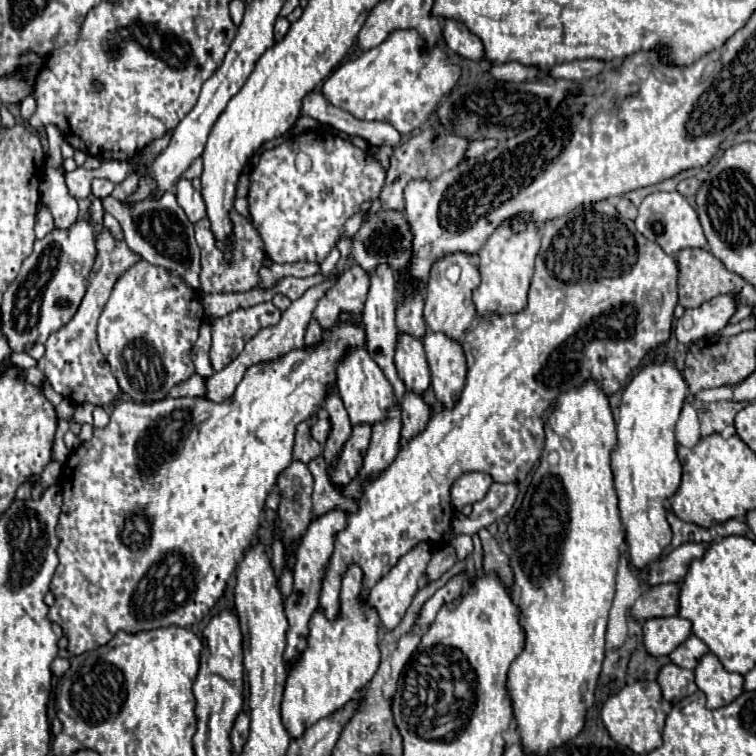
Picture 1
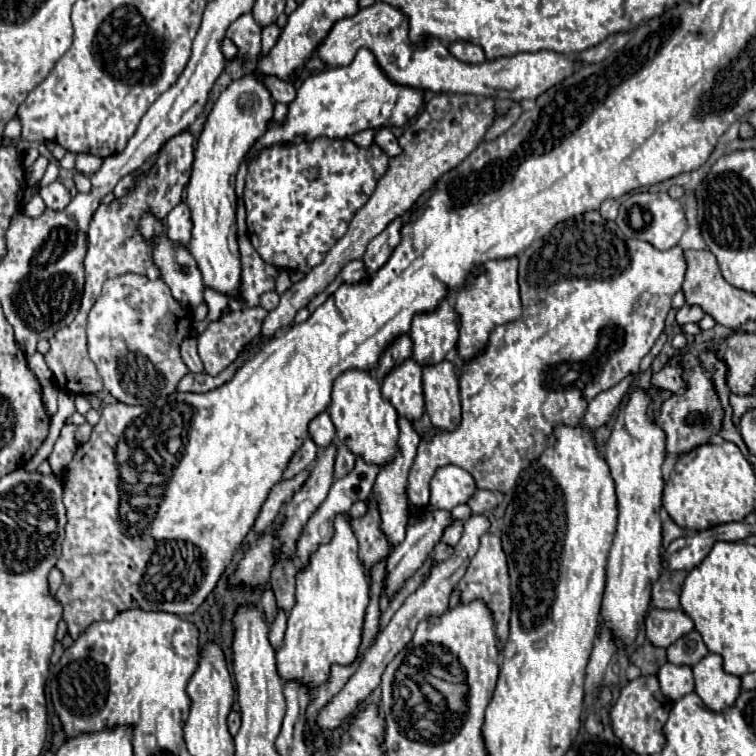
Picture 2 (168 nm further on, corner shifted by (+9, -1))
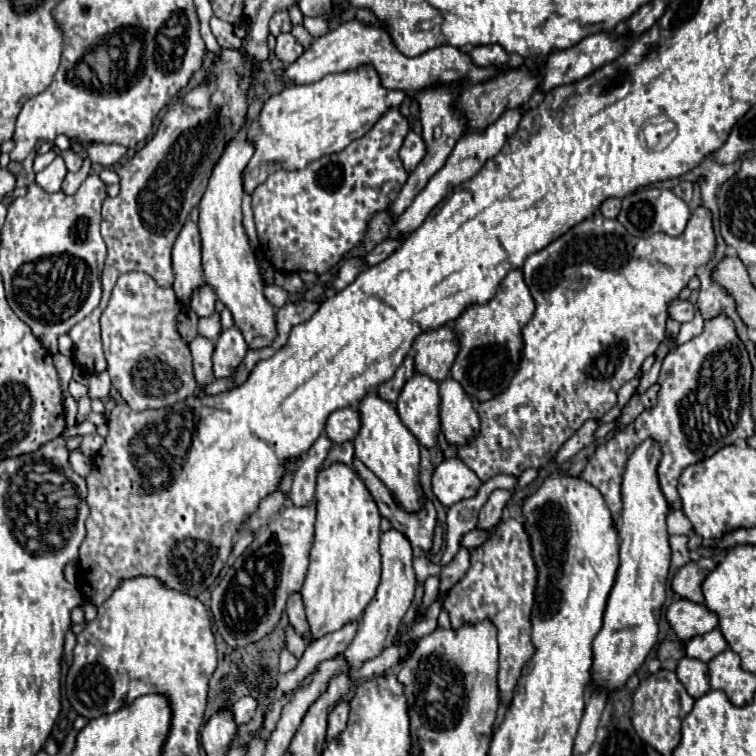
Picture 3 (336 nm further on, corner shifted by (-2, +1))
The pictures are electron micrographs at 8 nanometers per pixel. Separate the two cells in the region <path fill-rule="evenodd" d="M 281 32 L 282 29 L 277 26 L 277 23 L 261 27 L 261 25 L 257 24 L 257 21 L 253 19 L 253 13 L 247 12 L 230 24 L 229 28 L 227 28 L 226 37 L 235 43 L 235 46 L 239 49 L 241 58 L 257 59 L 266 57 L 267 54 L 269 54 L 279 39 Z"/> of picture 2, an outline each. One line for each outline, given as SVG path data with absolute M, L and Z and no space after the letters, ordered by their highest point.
M247 12L234 20L227 28L226 37L235 43L241 58L257 59L262 48L262 27Z
M277 23L262 27L262 48L259 58L266 57L269 54L279 39L281 32L282 29L277 26Z

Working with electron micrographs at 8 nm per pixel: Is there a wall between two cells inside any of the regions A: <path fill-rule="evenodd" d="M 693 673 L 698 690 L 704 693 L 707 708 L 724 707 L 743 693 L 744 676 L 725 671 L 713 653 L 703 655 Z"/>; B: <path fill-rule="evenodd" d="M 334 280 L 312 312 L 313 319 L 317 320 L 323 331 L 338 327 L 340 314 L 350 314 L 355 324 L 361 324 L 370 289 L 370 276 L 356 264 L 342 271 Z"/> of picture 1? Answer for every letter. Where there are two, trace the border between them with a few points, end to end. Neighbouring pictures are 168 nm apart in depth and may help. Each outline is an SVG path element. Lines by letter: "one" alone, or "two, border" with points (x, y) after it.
A: one
B: one

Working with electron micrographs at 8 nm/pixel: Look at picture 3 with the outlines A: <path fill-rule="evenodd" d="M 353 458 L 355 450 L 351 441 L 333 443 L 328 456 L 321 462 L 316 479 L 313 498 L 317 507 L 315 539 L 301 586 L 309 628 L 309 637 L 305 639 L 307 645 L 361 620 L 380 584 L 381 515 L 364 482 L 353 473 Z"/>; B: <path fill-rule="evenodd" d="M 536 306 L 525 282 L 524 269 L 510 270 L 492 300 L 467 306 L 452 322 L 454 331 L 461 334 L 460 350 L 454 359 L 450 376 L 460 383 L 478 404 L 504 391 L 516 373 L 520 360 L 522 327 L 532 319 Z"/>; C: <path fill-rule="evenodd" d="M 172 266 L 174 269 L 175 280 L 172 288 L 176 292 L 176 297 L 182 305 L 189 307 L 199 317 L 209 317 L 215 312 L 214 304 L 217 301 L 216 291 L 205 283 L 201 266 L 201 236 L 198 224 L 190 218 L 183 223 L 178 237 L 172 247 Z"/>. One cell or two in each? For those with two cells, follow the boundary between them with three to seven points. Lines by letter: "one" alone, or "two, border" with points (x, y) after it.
A: two, border (350, 466), (337, 463), (319, 471)
B: one
C: two, border (204, 283), (190, 295), (186, 306)

